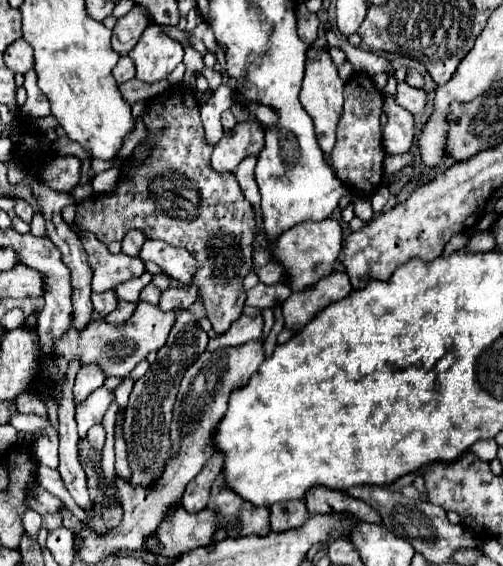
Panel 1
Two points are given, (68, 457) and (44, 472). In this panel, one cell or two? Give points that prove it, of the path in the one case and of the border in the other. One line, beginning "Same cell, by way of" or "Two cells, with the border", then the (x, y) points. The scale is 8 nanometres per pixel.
Two cells, with the border (58, 469), (64, 481), (64, 486), (66, 486), (72, 498), (74, 498), (76, 504), (86, 512), (89, 521)

